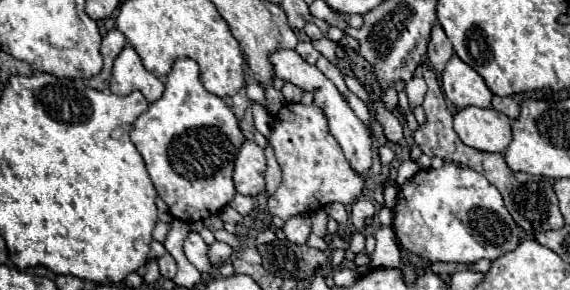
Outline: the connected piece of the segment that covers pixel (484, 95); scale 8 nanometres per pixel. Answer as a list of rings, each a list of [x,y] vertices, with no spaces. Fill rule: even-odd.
[[[456,54],[450,58],[442,72],[442,88],[446,98],[456,106],[456,108],[466,108],[466,106],[478,106],[478,108],[488,108],[492,100],[492,92],[486,86],[484,78],[466,62],[462,62]]]

